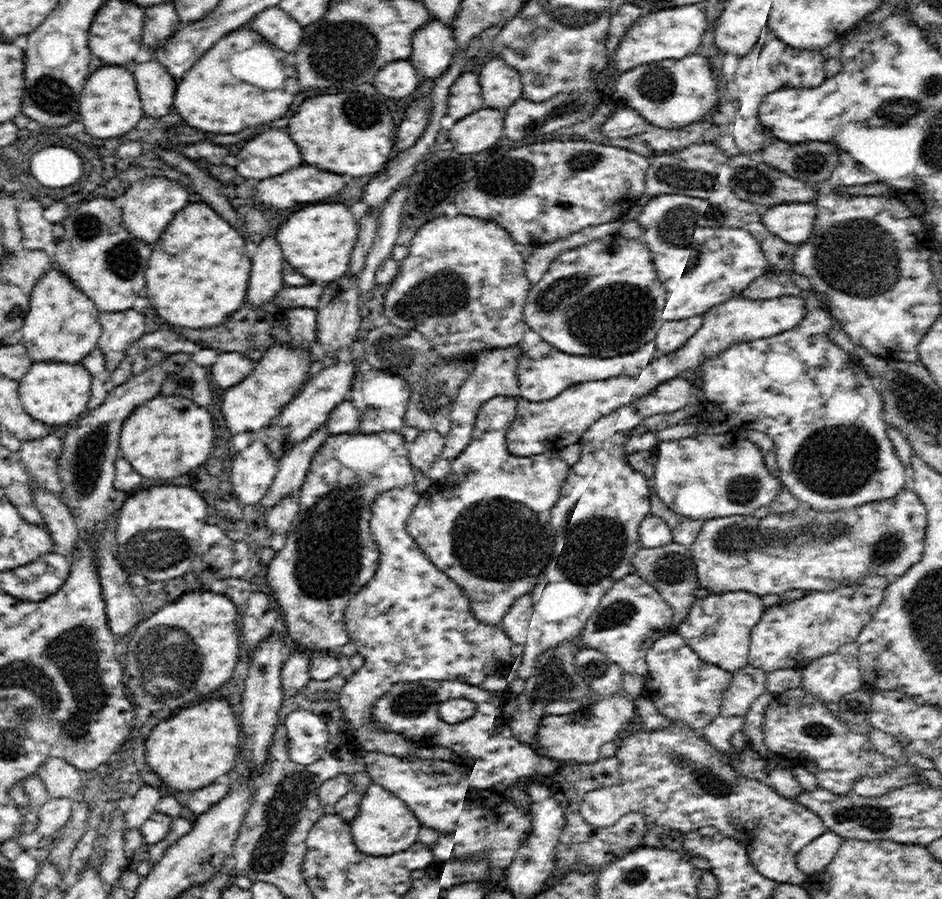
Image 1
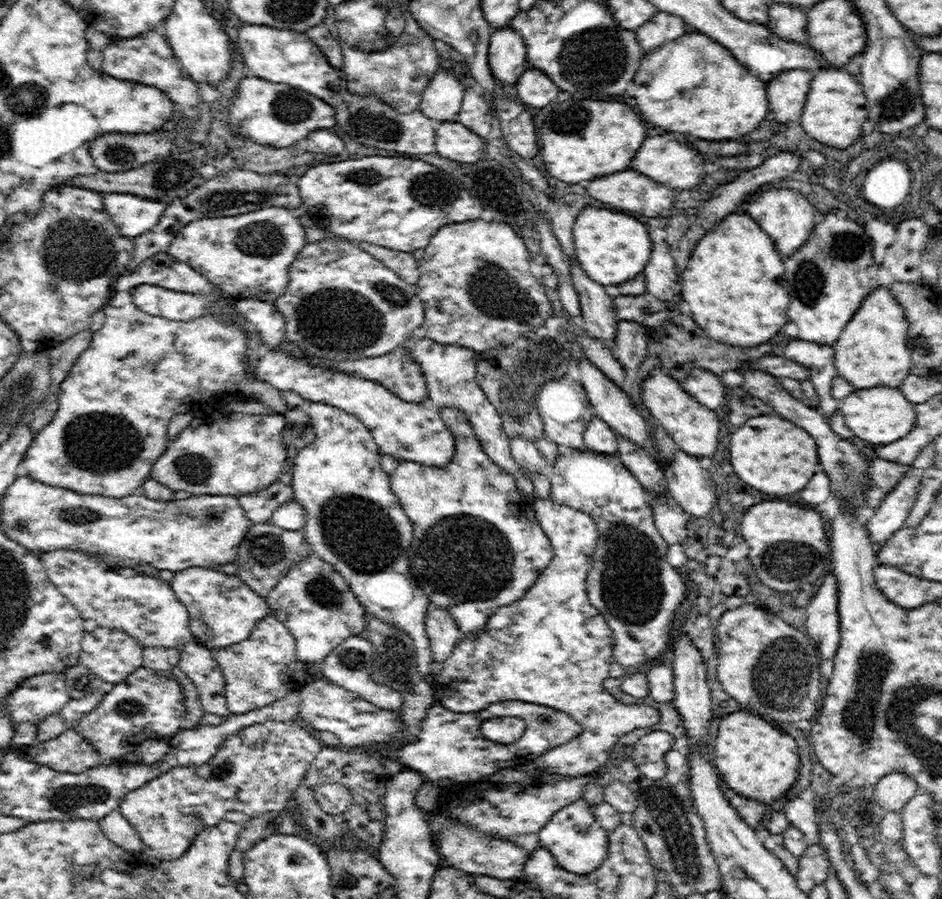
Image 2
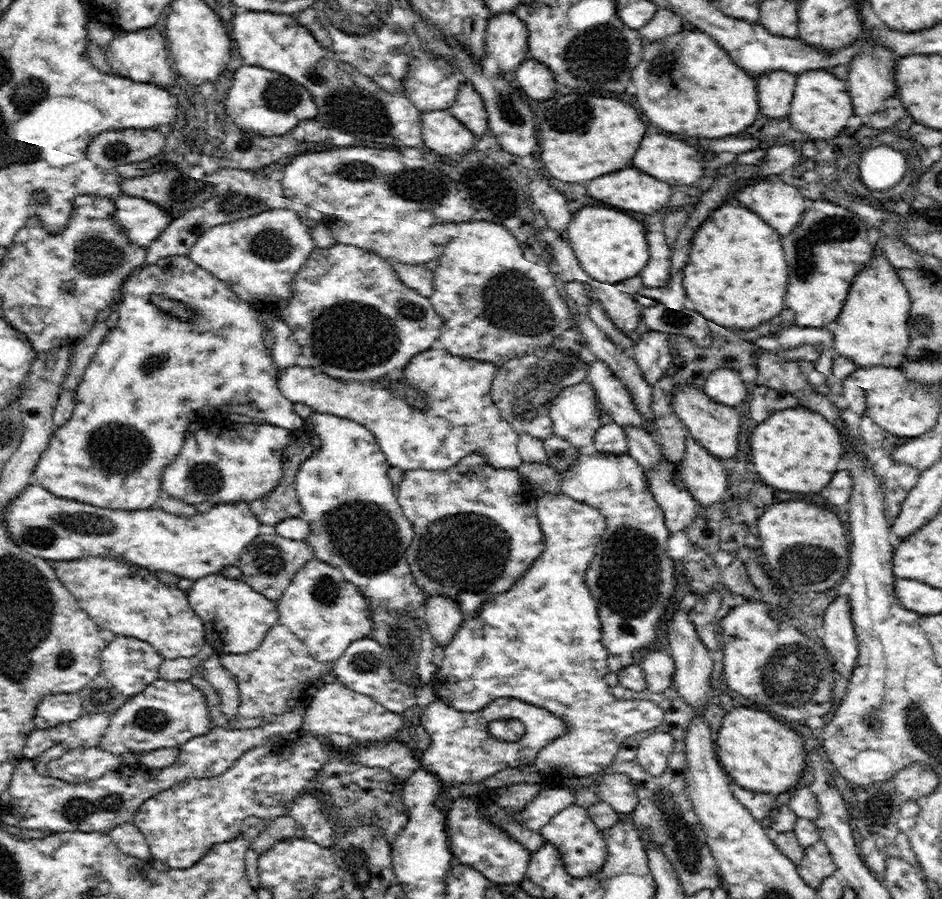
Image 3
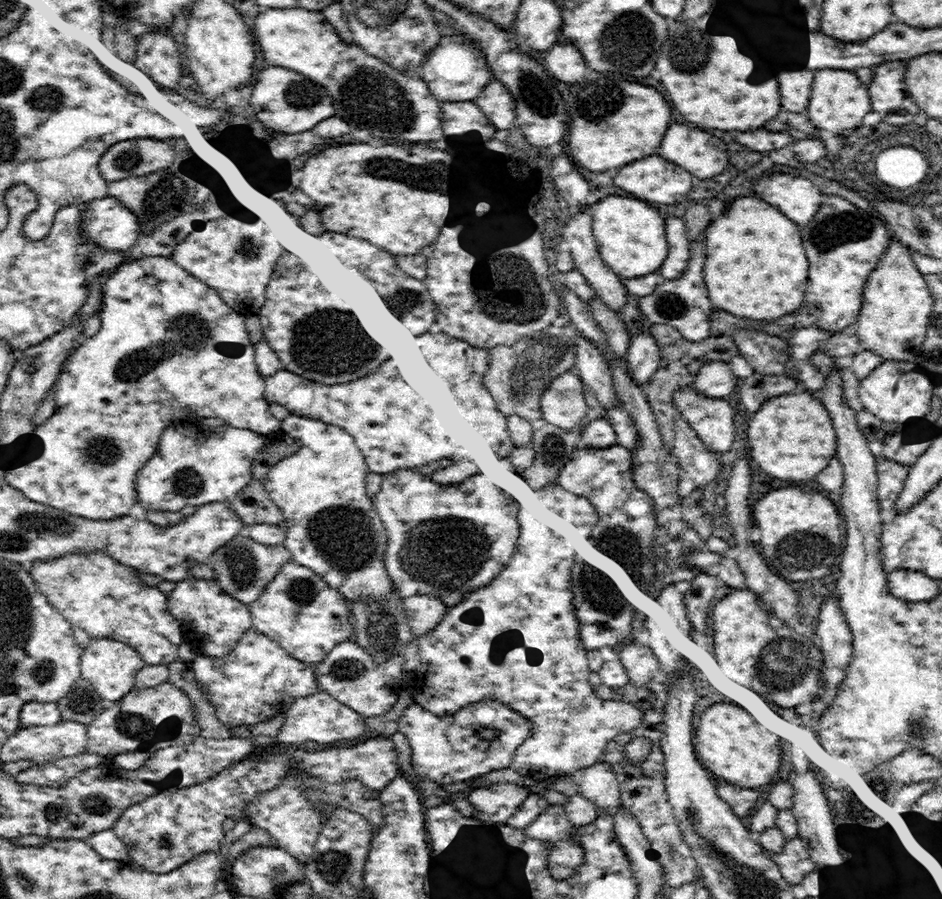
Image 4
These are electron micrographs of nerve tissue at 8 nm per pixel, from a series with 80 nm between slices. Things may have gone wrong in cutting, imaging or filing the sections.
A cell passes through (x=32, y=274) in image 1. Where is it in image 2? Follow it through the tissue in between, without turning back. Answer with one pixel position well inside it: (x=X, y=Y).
(x=926, y=307)

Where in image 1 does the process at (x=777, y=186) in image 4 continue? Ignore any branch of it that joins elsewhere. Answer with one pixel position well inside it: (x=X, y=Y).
(x=150, y=204)

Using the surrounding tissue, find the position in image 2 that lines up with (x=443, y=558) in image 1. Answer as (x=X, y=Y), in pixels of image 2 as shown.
(x=521, y=584)

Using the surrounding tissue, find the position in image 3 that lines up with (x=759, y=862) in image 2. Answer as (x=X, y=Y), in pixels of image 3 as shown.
(x=767, y=861)

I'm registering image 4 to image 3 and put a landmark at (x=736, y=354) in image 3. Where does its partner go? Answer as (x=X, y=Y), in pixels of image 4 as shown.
(x=728, y=344)

